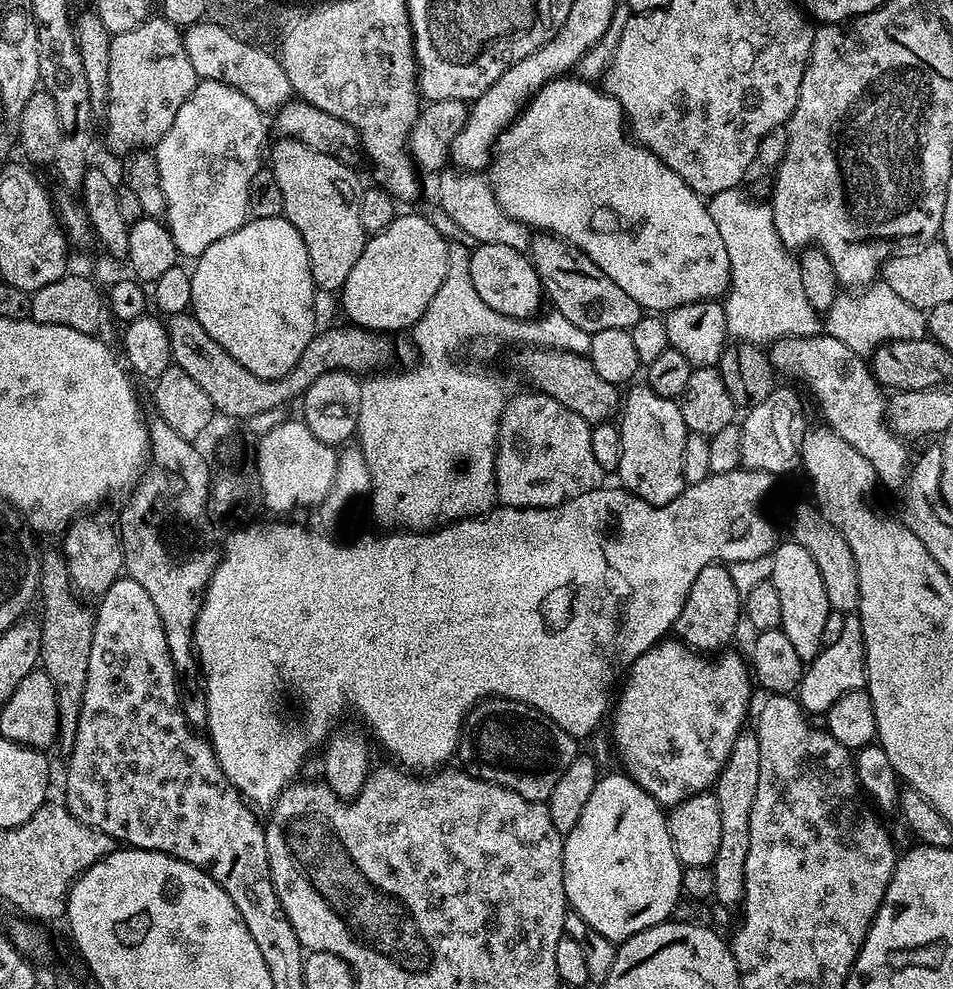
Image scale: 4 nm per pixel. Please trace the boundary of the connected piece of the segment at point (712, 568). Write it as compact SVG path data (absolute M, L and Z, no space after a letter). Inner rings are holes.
M723 563L708 564L694 578L694 586L690 586L686 606L682 606L682 614L676 619L675 635L701 654L716 654L731 645L728 643L739 624L742 624L742 593L734 586L734 578L730 578Z

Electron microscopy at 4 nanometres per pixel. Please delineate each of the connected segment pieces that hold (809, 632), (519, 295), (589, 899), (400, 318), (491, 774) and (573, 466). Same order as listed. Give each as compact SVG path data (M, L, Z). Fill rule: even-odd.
M794 542L787 543L777 543L771 553L774 562L771 582L774 590L778 590L778 598L782 605L780 627L784 629L786 638L790 638L798 658L807 662L813 660L826 643L824 631L828 628L830 609L826 598L826 586L822 586L822 574L818 574L818 565L814 563L814 558L810 558L809 552L802 550L802 546Z
M477 243L471 249L468 261L470 282L474 290L478 290L478 298L482 298L490 310L498 310L498 314L515 320L533 319L541 311L540 299L545 299L545 291L535 266L525 253L510 246Z
M627 774L619 775L601 775L597 779L594 794L590 794L590 799L587 800L586 806L582 810L582 818L578 818L578 826L574 826L574 830L570 830L564 836L564 893L568 899L568 908L573 912L582 914L582 918L586 918L586 922L590 922L590 926L594 926L594 930L598 930L598 934L602 934L607 940L613 942L626 941L634 934L638 934L650 926L665 923L671 917L674 906L682 899L680 890L682 865L676 856L676 851L672 848L672 839L670 838L668 817L665 809L650 793L639 788Z
M417 214L397 215L386 230L367 237L362 258L350 270L338 299L355 327L377 334L411 329L422 318L426 306L448 273L449 241Z
M489 698L472 707L460 734L459 759L469 760L469 773L492 784L514 790L527 800L546 802L554 794L558 778L578 755L577 737L566 734L558 722L529 704L517 700Z
M528 390L525 396L516 396L507 401L504 409L502 427L500 429L500 439L498 441L498 455L496 457L496 495L501 505L510 508L553 508L559 504L565 504L567 500L578 498L590 490L601 487L602 473L597 460L594 459L594 449L590 447L590 434L592 428L574 410L562 406L554 398L545 396L543 392Z

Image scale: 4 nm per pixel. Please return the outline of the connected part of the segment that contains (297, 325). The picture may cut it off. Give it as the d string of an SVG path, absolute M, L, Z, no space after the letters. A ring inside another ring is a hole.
M283 215L274 218L252 218L248 223L234 230L234 234L226 234L226 238L218 238L214 246L206 246L201 256L195 257L196 268L192 274L192 307L193 316L250 374L258 374L263 380L277 380L285 376L302 358L302 350L310 346L312 337L318 331L316 325L316 296L318 289L310 274L310 258L306 254L306 242L302 242L302 234L294 230L294 226Z

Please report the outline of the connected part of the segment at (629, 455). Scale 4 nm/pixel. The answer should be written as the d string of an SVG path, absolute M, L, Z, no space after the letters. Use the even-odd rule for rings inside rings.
M647 386L629 387L618 413L622 438L622 458L618 469L619 483L627 491L650 502L654 508L674 502L686 485L682 478L682 450L686 447L689 430L676 400L662 398Z

